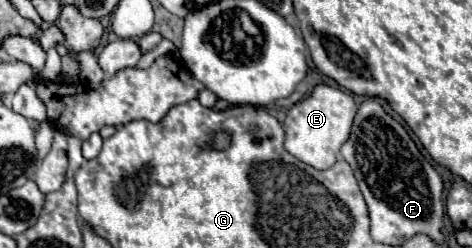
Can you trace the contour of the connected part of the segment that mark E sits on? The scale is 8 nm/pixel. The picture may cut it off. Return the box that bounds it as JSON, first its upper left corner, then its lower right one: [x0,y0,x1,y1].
[284,85,356,169]

